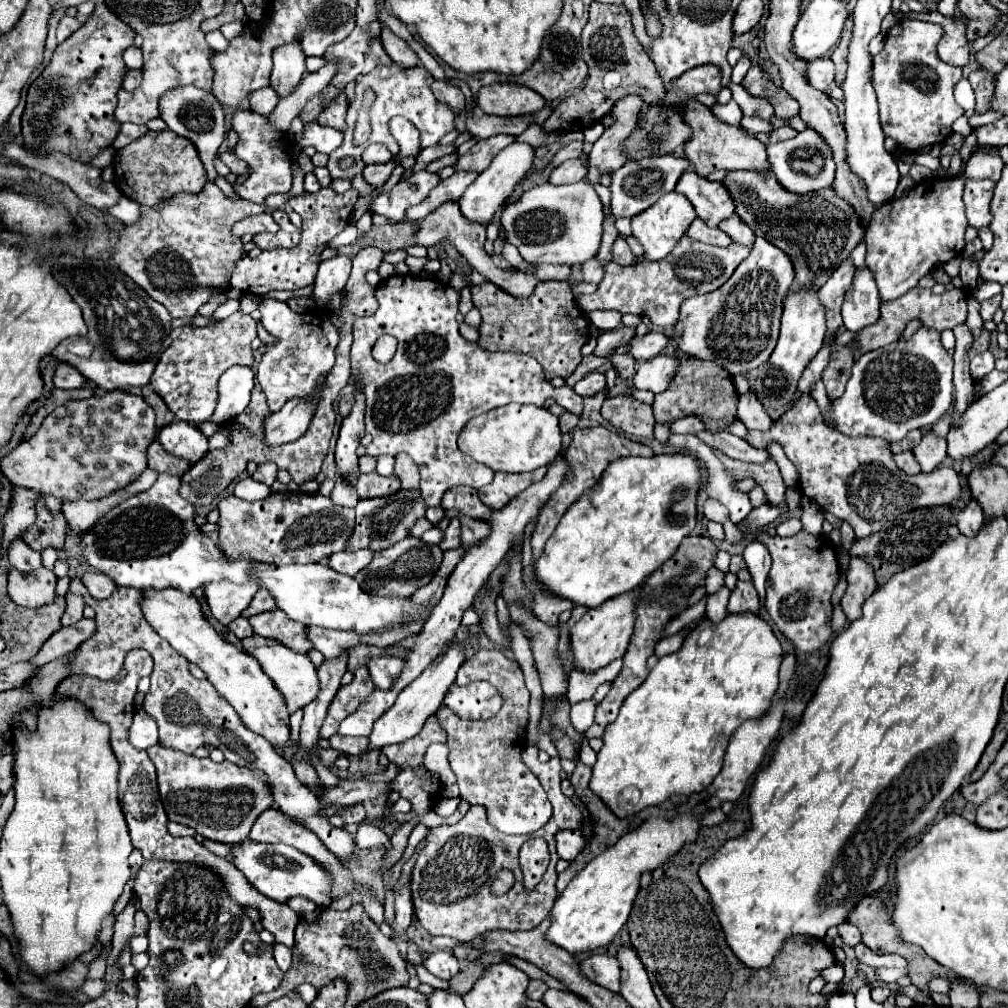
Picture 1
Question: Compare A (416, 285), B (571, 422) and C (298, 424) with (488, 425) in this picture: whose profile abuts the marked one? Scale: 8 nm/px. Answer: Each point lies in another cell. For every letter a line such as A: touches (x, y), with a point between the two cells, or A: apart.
A: touches (481, 414)
B: touches (556, 418)
C: apart

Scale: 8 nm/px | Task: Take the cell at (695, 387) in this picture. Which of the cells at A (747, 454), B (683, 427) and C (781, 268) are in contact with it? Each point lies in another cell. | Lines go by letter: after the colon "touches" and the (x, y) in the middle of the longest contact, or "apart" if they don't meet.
A: touches (716, 431)
B: touches (692, 415)
C: touches (712, 360)

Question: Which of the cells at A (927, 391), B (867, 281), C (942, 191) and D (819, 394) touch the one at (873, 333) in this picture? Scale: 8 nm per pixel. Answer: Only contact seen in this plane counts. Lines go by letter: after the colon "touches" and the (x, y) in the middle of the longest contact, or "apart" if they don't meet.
A: touches (881, 348)
B: touches (873, 322)
C: touches (899, 296)
D: apart

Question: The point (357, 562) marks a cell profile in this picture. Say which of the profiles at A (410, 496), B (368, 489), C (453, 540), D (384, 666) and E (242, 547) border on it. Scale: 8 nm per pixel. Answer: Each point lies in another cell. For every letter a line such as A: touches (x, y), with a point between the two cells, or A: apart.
A: touches (360, 548)
B: apart
C: apart
D: apart
E: touches (335, 552)

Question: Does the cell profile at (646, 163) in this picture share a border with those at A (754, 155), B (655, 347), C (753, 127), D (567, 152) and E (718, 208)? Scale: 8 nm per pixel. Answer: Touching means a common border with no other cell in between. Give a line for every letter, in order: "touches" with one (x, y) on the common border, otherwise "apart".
A: touches (687, 159)
B: apart
C: apart
D: apart
E: touches (680, 177)

